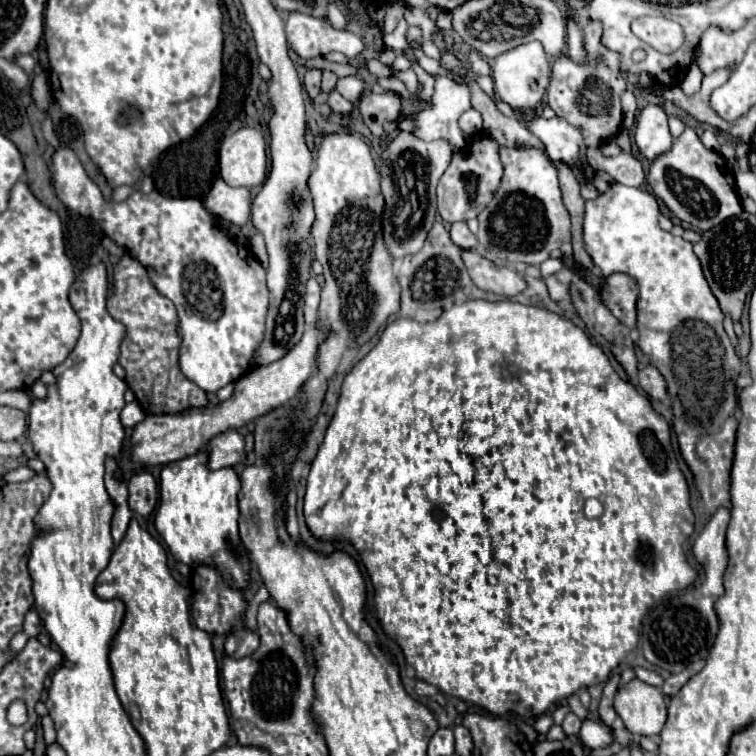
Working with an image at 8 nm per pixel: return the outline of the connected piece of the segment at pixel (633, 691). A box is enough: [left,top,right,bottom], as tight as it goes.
[615,678,667,736]

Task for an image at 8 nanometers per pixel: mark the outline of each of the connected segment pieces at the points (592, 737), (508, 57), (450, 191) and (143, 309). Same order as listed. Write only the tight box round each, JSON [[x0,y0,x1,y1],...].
[[579,720,613,750],[493,42,551,116],[437,132,503,224],[107,254,207,414]]

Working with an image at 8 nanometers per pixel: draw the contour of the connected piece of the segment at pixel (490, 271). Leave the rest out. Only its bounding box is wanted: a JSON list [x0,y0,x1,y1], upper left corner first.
[463,252,527,298]

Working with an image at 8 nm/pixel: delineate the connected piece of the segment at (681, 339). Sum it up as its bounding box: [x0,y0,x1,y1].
[583,184,739,516]

